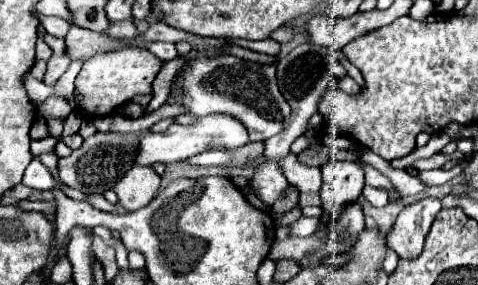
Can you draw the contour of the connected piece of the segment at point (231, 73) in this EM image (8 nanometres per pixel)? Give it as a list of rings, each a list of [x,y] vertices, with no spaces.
[[[220,56],[220,58],[196,58],[196,62],[192,64],[192,70],[186,74],[186,80],[182,84],[182,102],[188,112],[196,114],[196,116],[206,116],[206,114],[216,114],[216,112],[224,112],[230,114],[234,118],[238,118],[246,130],[248,130],[251,141],[266,141],[281,131],[281,122],[270,118],[288,118],[288,102],[286,98],[280,94],[278,84],[276,84],[276,64],[254,64],[254,62],[246,62],[242,58],[236,56]]]

